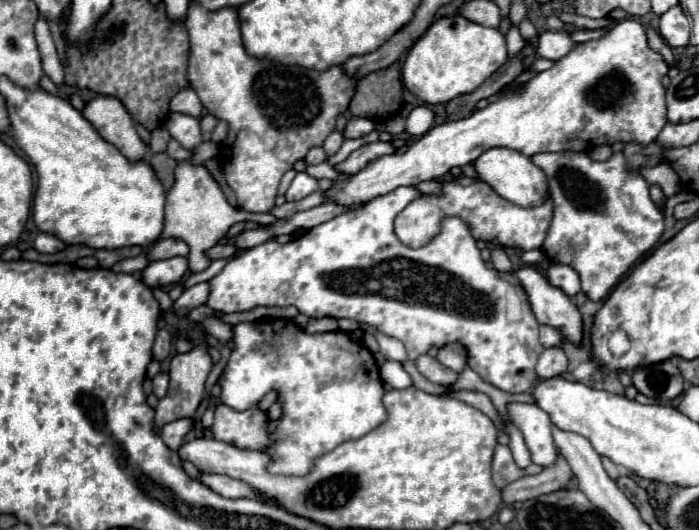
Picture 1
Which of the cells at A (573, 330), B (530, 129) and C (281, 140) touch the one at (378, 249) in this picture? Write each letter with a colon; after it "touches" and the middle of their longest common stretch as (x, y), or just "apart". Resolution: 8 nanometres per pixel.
A: touches (526, 297)
B: touches (385, 193)
C: apart

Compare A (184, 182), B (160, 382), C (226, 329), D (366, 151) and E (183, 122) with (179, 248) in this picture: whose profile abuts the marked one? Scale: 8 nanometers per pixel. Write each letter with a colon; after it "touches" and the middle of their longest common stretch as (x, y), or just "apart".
A: touches (179, 239)
B: apart
C: apart
D: apart
E: apart

